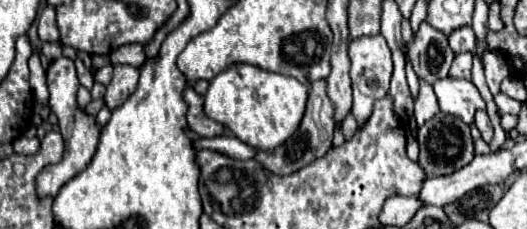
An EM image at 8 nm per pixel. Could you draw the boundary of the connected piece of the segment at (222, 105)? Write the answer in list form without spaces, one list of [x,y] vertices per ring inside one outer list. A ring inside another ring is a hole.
[[[235,63],[211,79],[205,93],[205,113],[223,123],[241,141],[267,151],[285,143],[299,127],[307,101],[307,87],[297,79],[271,73],[249,63]]]

